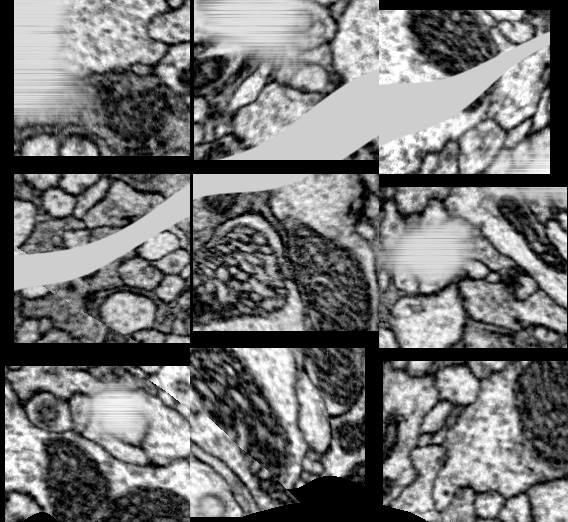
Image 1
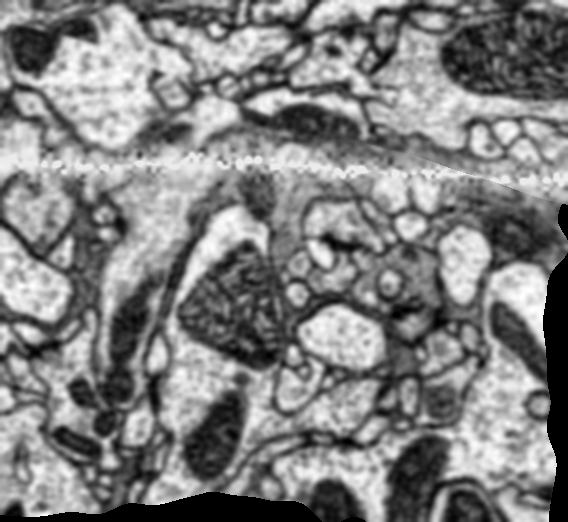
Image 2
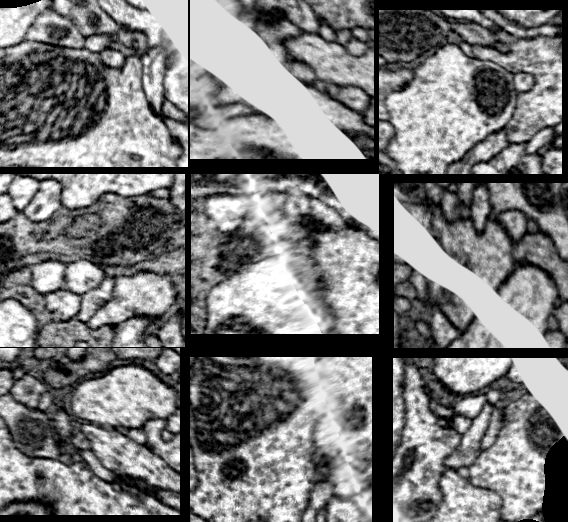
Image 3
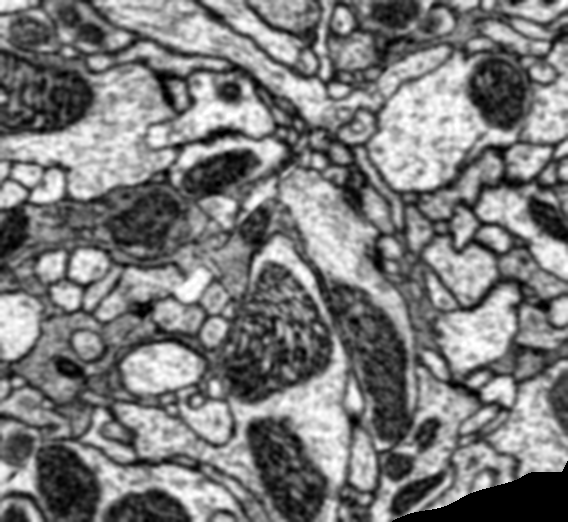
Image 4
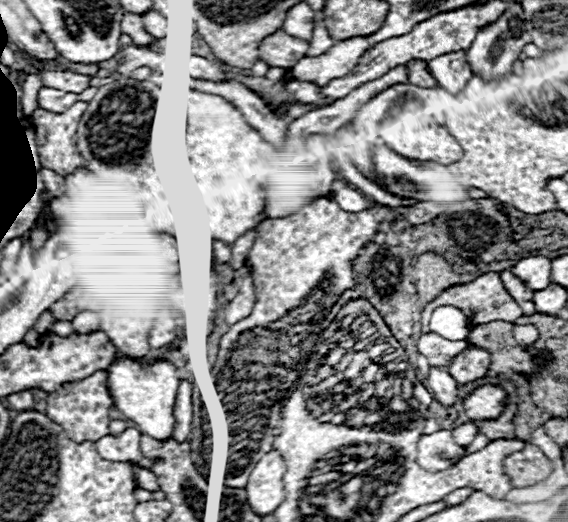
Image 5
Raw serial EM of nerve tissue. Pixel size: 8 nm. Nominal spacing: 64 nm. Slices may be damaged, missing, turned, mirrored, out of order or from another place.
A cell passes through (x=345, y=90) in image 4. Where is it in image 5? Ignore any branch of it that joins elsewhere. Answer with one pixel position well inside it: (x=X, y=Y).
(x=304, y=93)

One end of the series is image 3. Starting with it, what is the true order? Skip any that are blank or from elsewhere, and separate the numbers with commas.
3, 2, 4, 1, 5

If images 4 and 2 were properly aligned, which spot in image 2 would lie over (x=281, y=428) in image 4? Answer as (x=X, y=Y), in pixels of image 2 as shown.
(x=226, y=390)

